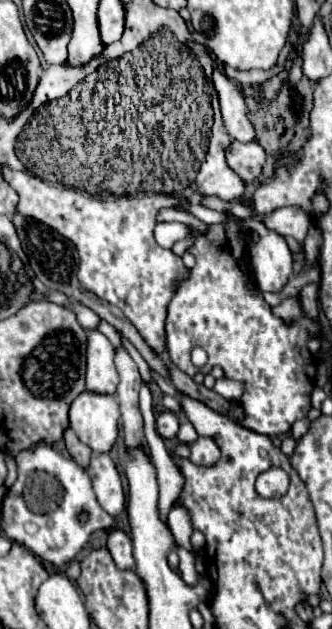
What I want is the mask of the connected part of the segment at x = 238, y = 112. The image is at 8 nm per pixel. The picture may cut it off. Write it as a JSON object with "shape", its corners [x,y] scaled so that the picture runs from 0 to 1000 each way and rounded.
{"shape":[[[651,108],[639,127],[645,137],[657,143],[663,153],[663,172],[669,172],[669,191],[681,197],[687,213],[729,226],[729,223],[759,223],[765,213],[765,200],[747,191],[747,172],[735,165],[735,156],[723,149],[723,143],[711,140],[711,134],[699,134],[675,114],[663,114],[669,108]]]}

